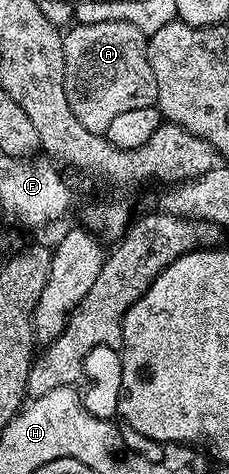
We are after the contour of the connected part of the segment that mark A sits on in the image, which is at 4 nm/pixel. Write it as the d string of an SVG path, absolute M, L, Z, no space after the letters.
M133 24L73 25L64 34L64 59L66 100L70 103L70 112L78 116L78 124L82 124L82 128L104 134L114 121L114 116L130 112L130 108L156 106L158 84L150 68L148 43L144 34Z

